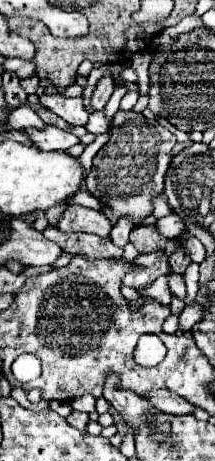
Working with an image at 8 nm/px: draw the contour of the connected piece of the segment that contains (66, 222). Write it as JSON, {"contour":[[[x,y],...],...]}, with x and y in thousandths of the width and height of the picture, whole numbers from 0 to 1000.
{"contour":[[[316,445],[298,471],[270,484],[279,501],[381,501],[381,505],[437,505],[465,514],[502,514],[521,501],[521,484],[493,475],[484,462],[400,453],[381,445]]]}

